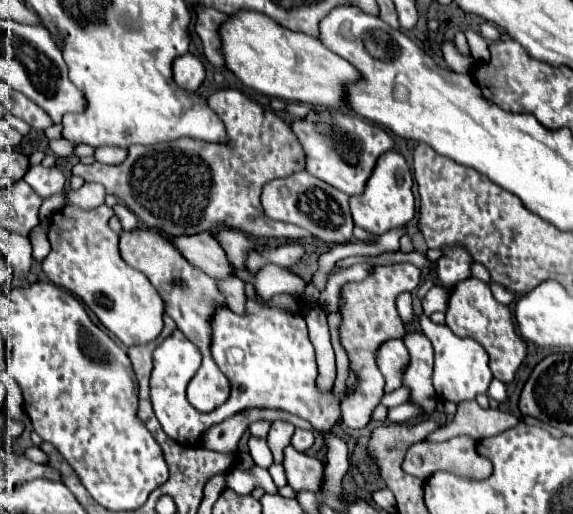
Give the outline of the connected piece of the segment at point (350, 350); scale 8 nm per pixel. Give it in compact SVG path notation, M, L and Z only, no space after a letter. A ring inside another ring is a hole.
M409 262L401 264L391 264L391 266L377 266L373 274L369 274L363 282L347 282L341 288L341 324L339 324L339 338L341 346L345 348L349 356L349 368L357 376L357 388L343 398L341 402L341 420L349 428L363 428L371 420L373 408L379 404L385 386L383 374L379 372L377 366L377 350L383 342L391 338L403 338L405 336L405 326L397 314L395 300L401 292L411 292L419 286L421 276L419 268Z

